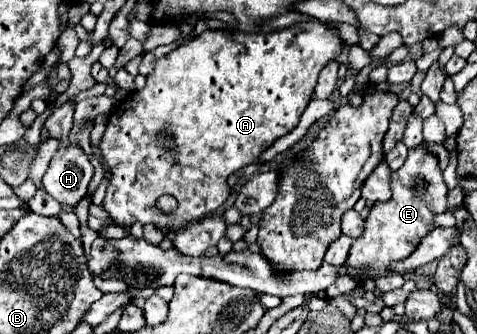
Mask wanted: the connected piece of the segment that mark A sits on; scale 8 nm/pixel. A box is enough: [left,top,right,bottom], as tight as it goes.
[99,19,343,231]

